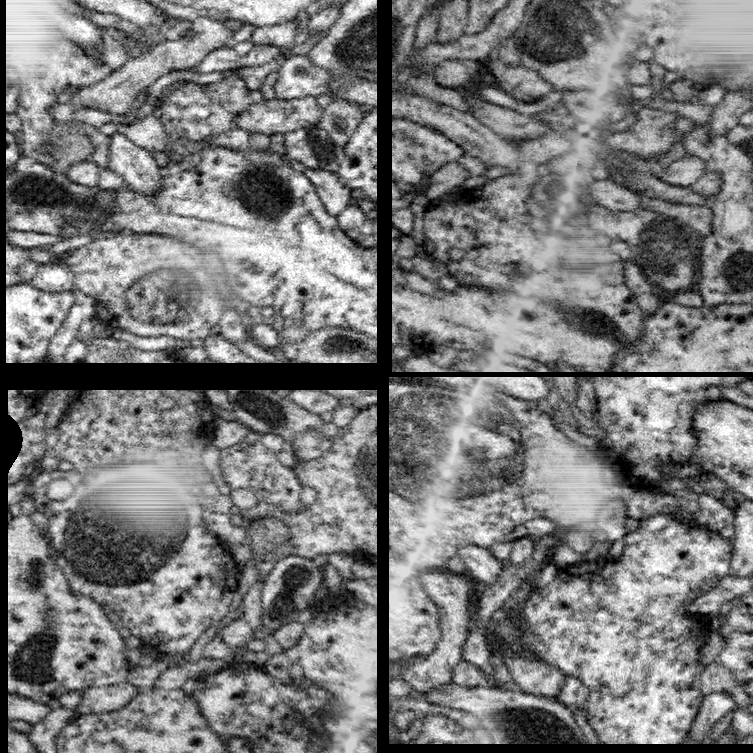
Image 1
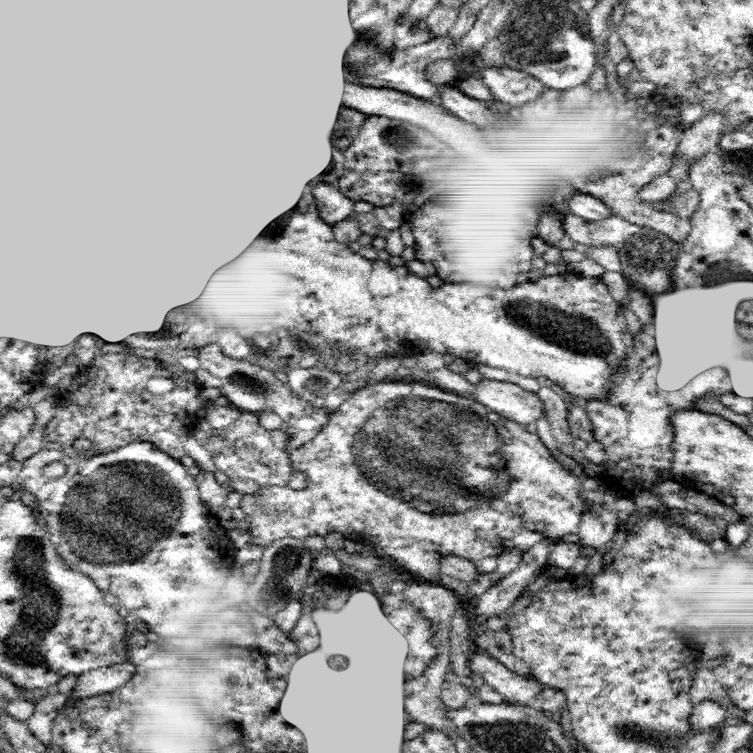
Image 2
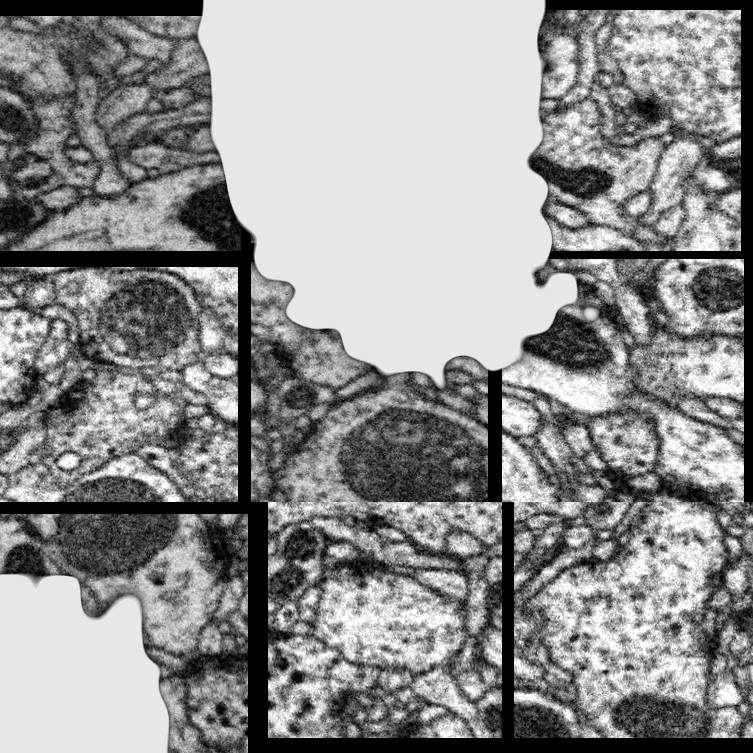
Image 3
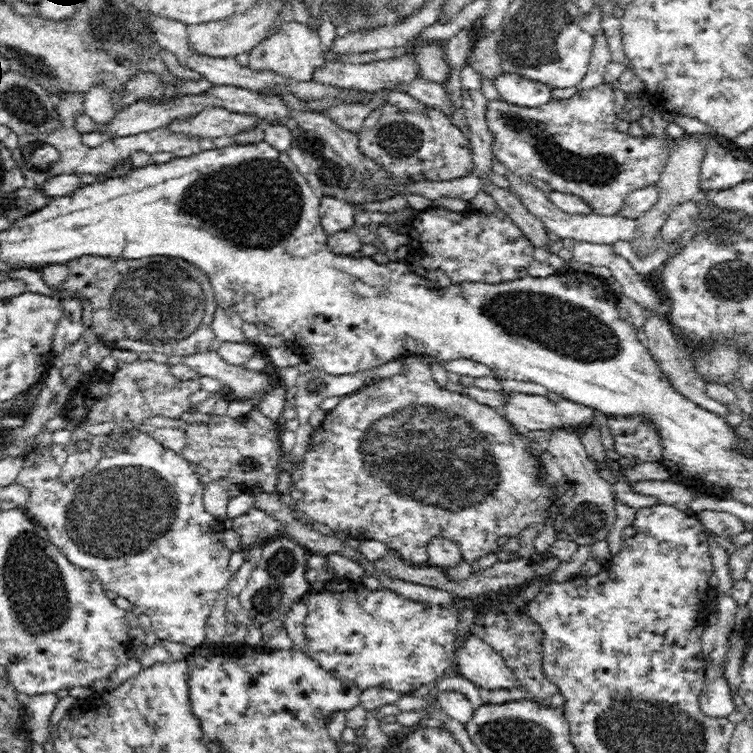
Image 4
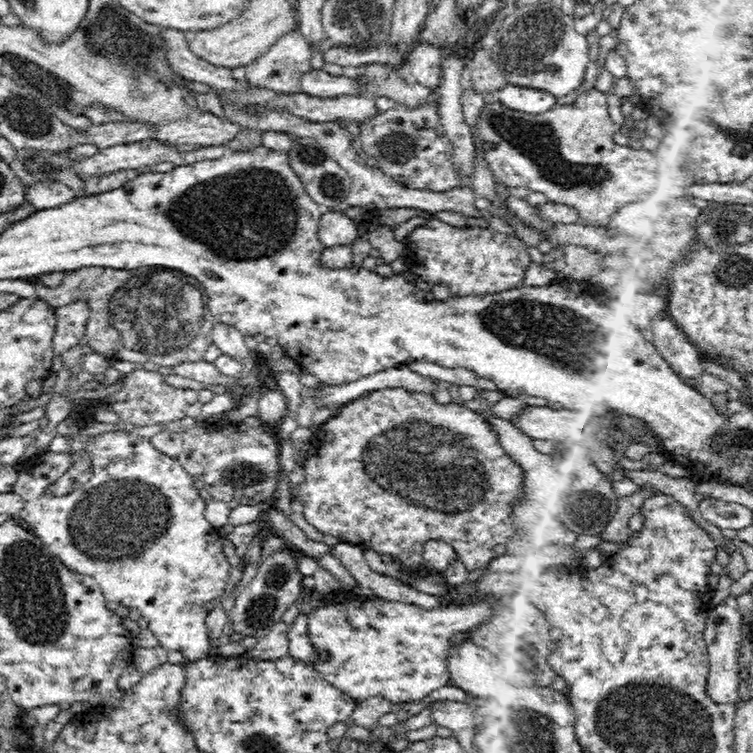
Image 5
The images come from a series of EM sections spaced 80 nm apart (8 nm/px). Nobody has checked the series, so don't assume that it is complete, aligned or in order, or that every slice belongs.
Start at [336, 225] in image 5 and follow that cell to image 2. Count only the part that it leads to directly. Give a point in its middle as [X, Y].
[334, 207]

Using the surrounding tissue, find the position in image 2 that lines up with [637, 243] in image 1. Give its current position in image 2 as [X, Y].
[620, 254]

